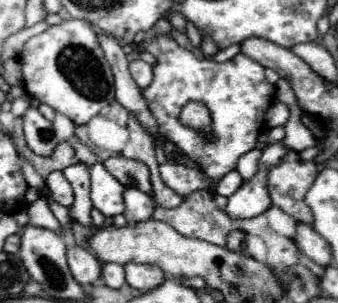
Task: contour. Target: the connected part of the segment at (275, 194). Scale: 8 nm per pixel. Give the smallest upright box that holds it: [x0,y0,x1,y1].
[268,151,318,223]

